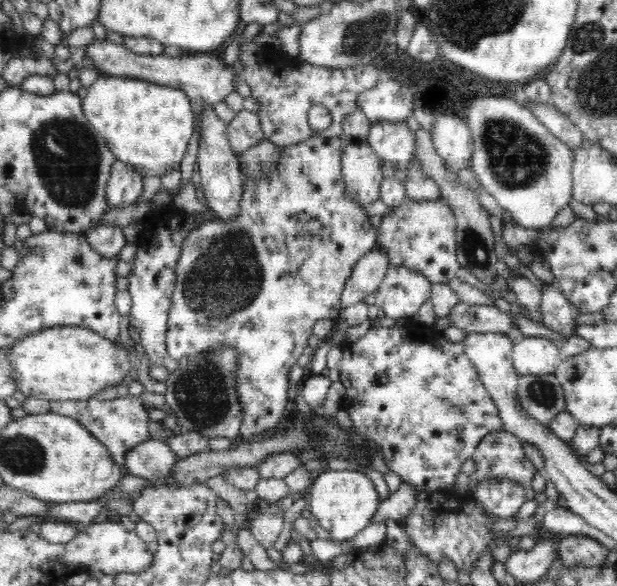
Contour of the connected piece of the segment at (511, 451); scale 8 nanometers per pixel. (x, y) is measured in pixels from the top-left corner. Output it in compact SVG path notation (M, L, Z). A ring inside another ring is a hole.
M491 431L489 435L485 435L482 441L479 441L476 450L473 454L476 470L470 475L470 484L468 485L468 495L472 489L483 480L487 478L503 478L511 480L517 484L521 484L523 488L531 487L530 482L534 475L539 471L539 474L544 474L543 471L537 469L527 456L525 455L522 441L509 431Z

